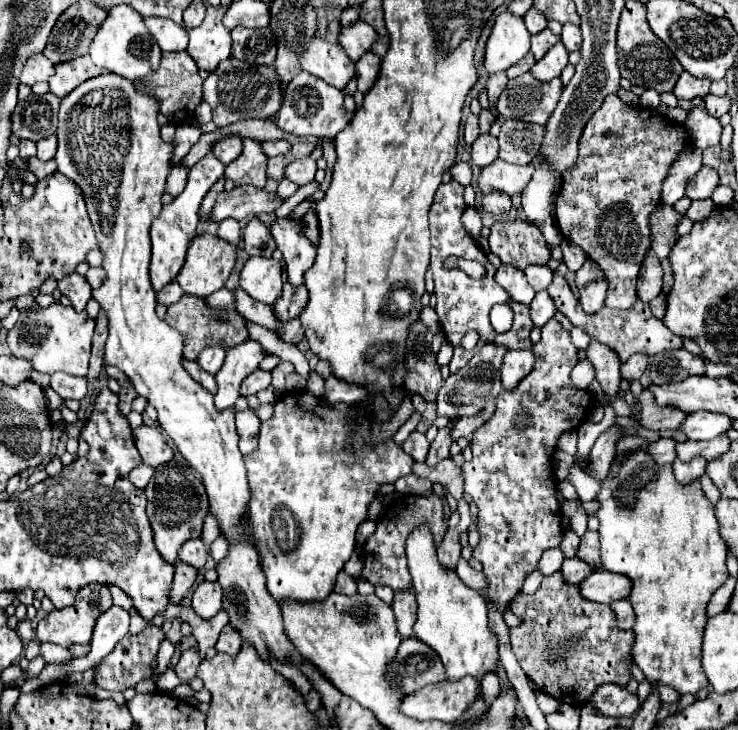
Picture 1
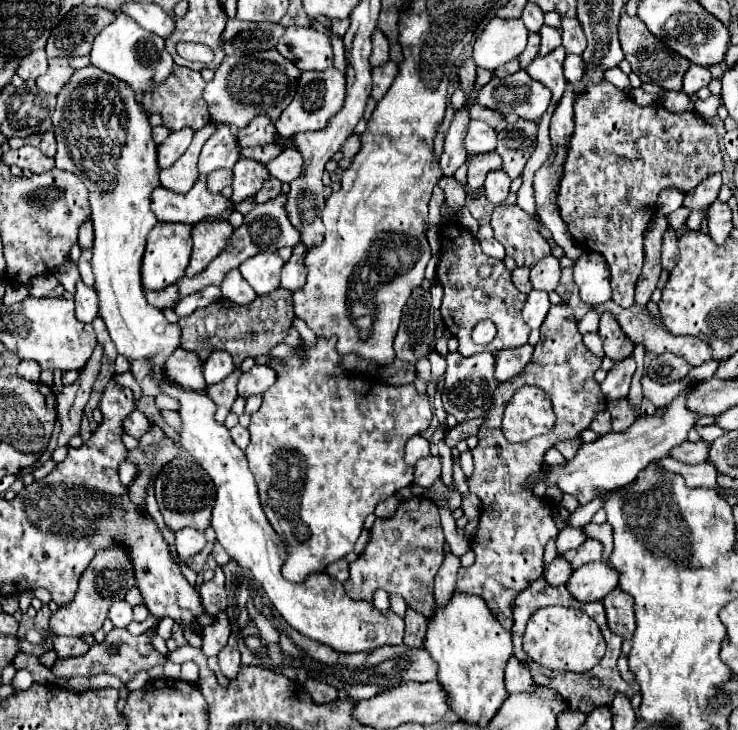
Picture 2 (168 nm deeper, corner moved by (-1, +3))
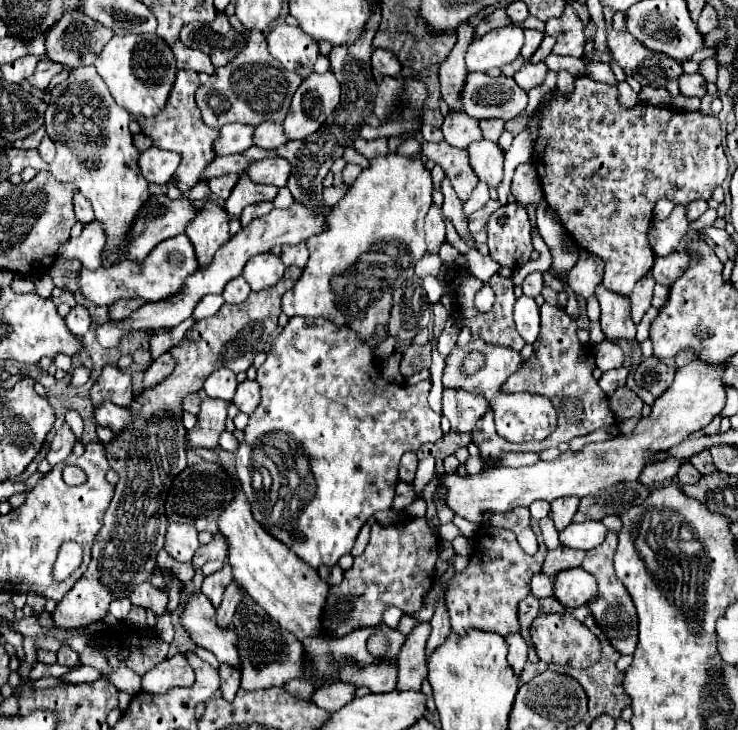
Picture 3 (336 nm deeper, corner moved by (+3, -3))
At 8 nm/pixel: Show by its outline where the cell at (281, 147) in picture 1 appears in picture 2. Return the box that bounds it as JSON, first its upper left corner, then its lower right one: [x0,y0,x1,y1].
[242,143,282,165]

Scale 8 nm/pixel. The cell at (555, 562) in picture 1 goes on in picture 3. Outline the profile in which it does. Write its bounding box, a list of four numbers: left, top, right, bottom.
[560,521,608,549]

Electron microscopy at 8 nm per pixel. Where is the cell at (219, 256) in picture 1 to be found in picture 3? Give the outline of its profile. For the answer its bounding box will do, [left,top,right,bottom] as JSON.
[186,201,230,267]

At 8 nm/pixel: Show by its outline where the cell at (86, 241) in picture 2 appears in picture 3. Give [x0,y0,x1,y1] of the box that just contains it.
[74,191,94,225]

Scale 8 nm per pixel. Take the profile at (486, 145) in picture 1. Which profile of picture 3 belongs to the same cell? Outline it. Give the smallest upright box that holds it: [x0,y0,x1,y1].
[440,111,482,147]

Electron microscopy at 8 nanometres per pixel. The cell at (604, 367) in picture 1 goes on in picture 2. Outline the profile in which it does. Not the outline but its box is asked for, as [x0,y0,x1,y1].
[598,313,634,363]

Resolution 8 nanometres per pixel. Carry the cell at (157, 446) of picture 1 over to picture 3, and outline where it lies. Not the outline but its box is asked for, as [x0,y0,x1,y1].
[94,403,130,433]

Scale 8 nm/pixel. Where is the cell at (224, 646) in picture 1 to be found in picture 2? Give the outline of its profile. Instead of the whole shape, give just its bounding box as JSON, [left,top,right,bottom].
[218,637,240,679]

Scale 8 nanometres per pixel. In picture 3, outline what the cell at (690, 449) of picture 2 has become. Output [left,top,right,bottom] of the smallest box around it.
[638,459,684,487]

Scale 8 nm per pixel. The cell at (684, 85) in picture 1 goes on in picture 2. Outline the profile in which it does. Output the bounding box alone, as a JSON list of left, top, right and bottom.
[684,65,712,95]

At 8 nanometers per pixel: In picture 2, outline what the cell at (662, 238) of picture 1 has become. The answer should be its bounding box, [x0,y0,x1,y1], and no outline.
[662,227,678,269]

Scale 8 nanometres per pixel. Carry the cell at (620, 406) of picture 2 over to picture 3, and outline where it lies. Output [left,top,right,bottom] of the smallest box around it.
[610,387,644,421]

